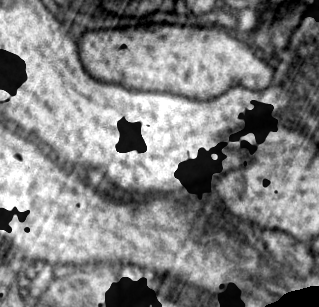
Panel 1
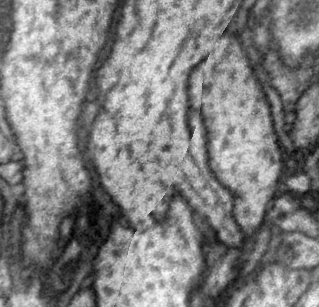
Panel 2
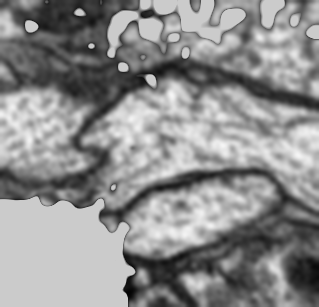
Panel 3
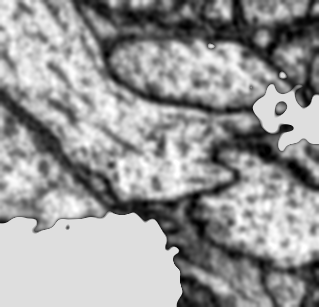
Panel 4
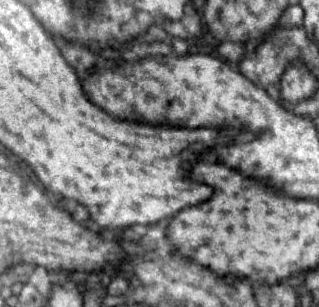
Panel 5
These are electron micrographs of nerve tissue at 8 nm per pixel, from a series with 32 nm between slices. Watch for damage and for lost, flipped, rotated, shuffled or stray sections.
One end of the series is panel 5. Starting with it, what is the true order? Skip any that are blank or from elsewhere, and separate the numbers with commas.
5, 4, 3, 2, 1

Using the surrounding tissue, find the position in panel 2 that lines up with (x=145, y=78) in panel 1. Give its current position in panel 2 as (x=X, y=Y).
(x=212, y=105)

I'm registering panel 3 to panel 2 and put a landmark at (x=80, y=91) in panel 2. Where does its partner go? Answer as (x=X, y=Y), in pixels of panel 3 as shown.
(x=219, y=67)

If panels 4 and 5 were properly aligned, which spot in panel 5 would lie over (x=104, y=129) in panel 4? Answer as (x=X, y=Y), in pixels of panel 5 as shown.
(x=82, y=154)

